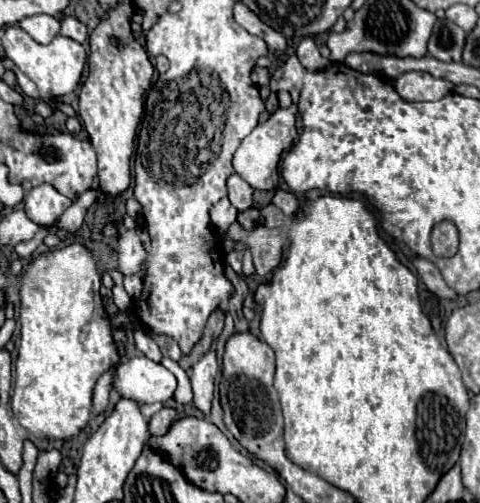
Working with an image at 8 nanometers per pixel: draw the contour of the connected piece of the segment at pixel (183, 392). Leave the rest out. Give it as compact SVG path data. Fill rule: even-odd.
M163 357L161 365L165 369L169 369L175 377L177 377L177 389L173 393L173 399L179 403L179 405L185 405L185 403L191 403L193 401L193 393L191 393L191 383L189 383L189 377L185 375L185 371L175 363L171 361L169 357Z

